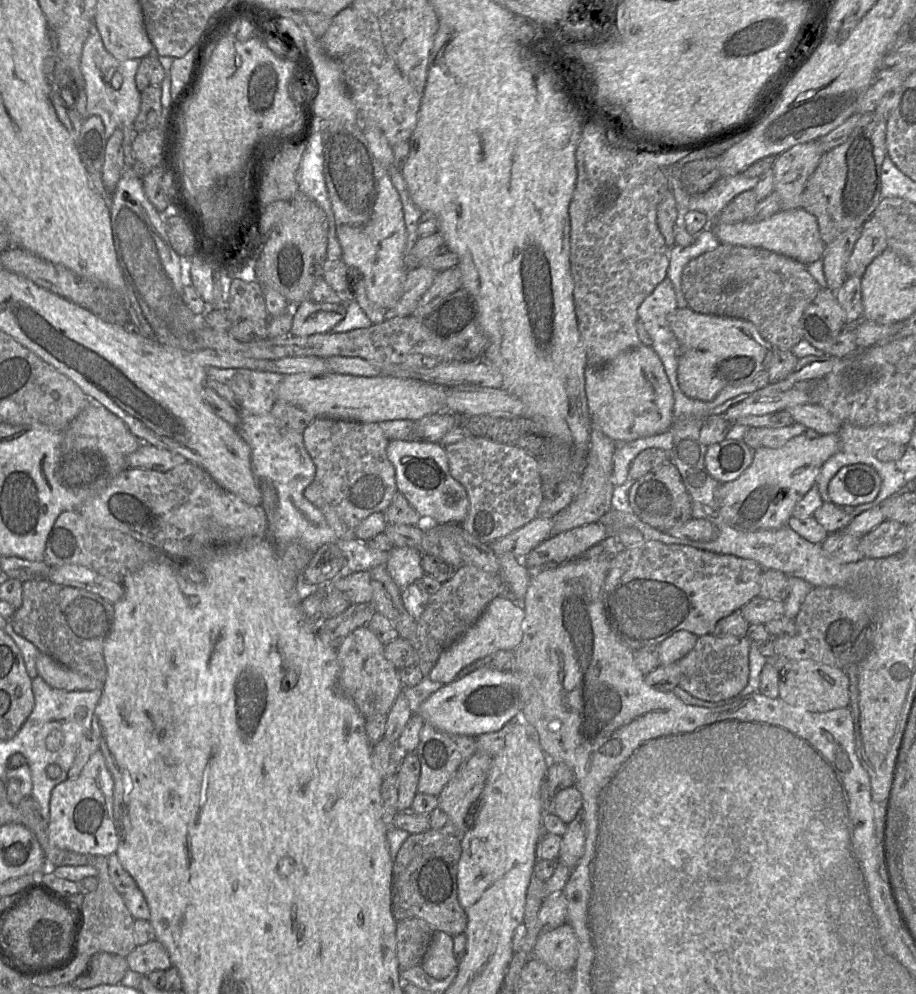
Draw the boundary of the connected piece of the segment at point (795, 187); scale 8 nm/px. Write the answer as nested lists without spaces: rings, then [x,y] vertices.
[[[815,141],[795,145],[778,155],[773,164],[774,191],[780,197],[781,210],[801,208],[801,195],[807,180],[824,152]]]

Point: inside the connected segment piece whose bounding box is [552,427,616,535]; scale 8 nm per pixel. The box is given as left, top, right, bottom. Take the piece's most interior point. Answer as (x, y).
(594, 498)

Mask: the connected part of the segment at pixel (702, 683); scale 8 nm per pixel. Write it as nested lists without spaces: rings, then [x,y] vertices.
[[[746,636],[698,637],[693,649],[676,664],[679,668],[678,687],[695,698],[717,702],[732,698],[742,691],[749,679],[749,651],[753,644]]]

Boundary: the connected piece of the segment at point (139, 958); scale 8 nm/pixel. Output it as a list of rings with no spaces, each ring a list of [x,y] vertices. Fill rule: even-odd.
[[[157,940],[137,946],[126,960],[131,971],[143,976],[155,970],[166,971],[172,966],[167,950]]]

